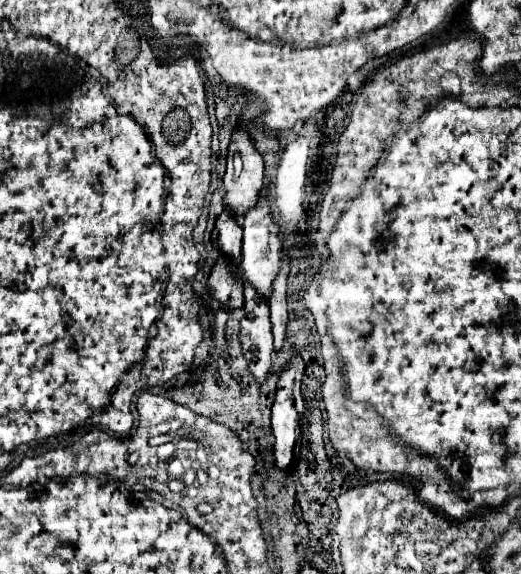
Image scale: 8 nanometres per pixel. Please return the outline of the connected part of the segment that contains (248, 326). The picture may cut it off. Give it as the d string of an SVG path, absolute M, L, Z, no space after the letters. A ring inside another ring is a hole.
M251 284L245 286L243 310L245 318L241 320L241 342L249 368L257 382L261 382L269 372L275 348L269 320L269 304L259 298L259 292Z

